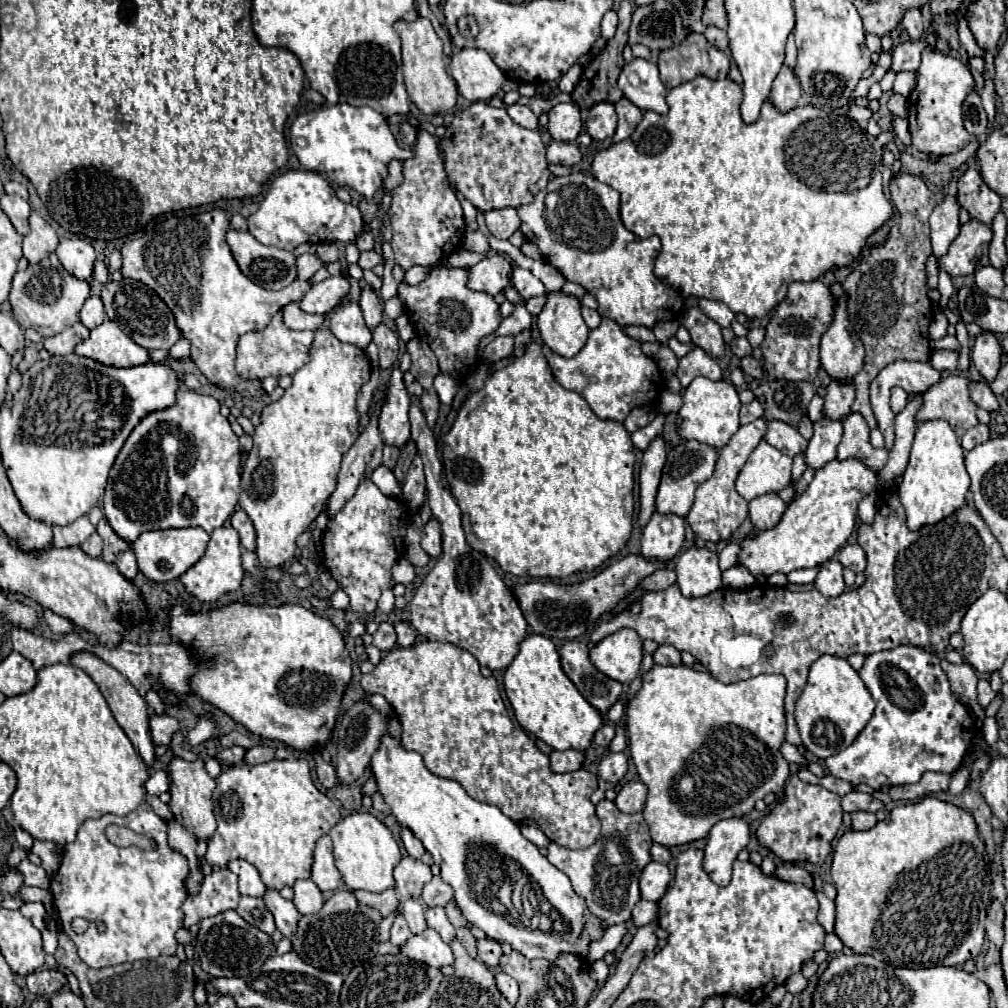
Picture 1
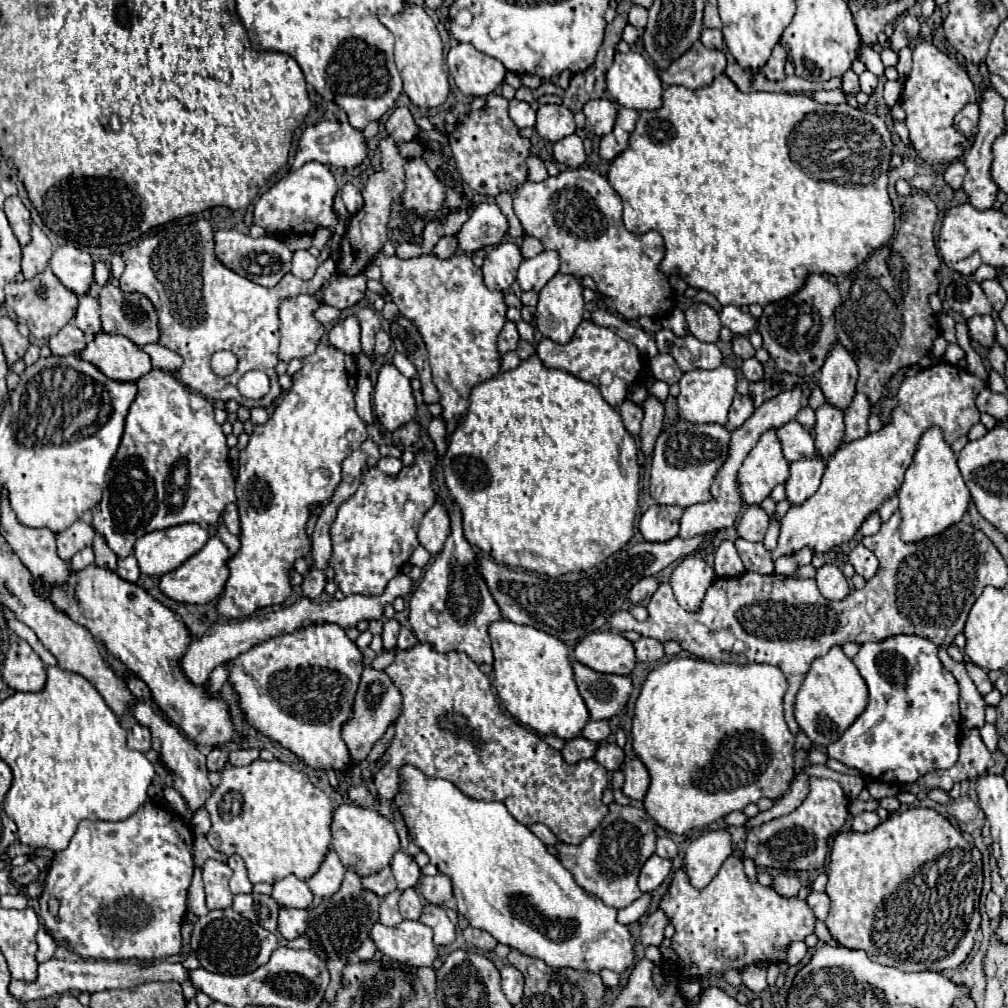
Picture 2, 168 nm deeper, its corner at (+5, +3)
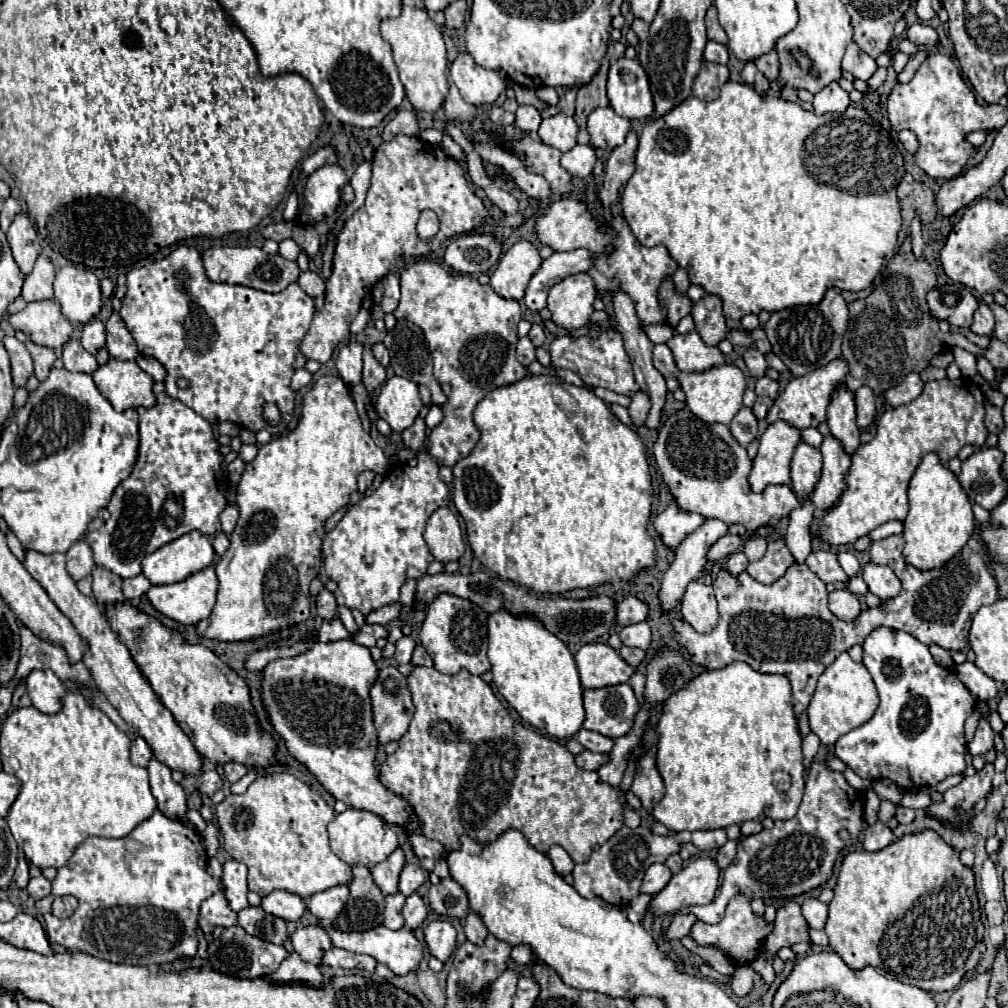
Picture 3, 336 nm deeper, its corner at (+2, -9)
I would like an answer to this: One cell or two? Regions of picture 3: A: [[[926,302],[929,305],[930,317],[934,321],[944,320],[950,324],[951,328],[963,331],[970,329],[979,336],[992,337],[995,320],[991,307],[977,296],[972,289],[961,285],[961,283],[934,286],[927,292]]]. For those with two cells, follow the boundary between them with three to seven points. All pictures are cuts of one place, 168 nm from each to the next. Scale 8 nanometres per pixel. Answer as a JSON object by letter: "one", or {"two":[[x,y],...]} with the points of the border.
{"A":{"two":[[978,296],[977,307],[972,314],[970,328]]}}

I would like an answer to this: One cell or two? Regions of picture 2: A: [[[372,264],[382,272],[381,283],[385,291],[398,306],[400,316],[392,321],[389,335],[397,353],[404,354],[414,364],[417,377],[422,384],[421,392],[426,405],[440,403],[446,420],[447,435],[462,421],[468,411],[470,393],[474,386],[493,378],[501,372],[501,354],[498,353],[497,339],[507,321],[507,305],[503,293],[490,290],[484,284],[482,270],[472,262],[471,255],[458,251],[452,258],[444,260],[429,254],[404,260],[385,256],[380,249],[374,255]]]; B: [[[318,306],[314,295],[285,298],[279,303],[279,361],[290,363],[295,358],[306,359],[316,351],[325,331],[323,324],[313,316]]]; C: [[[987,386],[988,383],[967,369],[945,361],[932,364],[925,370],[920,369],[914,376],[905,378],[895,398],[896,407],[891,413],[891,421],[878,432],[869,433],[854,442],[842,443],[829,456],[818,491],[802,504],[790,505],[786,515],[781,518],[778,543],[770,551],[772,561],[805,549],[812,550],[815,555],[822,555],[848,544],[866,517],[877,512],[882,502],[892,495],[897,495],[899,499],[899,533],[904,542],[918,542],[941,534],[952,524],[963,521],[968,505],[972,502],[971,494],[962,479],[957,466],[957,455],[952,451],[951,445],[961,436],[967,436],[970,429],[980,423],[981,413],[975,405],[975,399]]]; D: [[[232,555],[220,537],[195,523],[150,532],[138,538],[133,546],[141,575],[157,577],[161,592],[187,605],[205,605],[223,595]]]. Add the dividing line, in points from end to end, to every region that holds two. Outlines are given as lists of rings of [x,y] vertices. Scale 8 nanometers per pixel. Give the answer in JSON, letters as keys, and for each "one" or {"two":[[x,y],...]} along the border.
{"A":{"two":[[400,315],[407,317],[411,321],[427,350],[431,379],[439,394],[439,402]]},"B":"one","C":{"two":[[950,445],[943,438],[941,430],[936,425],[931,425],[917,441],[897,494]]},"D":{"two":[[212,533],[201,548],[180,565],[163,573],[158,578]]}}

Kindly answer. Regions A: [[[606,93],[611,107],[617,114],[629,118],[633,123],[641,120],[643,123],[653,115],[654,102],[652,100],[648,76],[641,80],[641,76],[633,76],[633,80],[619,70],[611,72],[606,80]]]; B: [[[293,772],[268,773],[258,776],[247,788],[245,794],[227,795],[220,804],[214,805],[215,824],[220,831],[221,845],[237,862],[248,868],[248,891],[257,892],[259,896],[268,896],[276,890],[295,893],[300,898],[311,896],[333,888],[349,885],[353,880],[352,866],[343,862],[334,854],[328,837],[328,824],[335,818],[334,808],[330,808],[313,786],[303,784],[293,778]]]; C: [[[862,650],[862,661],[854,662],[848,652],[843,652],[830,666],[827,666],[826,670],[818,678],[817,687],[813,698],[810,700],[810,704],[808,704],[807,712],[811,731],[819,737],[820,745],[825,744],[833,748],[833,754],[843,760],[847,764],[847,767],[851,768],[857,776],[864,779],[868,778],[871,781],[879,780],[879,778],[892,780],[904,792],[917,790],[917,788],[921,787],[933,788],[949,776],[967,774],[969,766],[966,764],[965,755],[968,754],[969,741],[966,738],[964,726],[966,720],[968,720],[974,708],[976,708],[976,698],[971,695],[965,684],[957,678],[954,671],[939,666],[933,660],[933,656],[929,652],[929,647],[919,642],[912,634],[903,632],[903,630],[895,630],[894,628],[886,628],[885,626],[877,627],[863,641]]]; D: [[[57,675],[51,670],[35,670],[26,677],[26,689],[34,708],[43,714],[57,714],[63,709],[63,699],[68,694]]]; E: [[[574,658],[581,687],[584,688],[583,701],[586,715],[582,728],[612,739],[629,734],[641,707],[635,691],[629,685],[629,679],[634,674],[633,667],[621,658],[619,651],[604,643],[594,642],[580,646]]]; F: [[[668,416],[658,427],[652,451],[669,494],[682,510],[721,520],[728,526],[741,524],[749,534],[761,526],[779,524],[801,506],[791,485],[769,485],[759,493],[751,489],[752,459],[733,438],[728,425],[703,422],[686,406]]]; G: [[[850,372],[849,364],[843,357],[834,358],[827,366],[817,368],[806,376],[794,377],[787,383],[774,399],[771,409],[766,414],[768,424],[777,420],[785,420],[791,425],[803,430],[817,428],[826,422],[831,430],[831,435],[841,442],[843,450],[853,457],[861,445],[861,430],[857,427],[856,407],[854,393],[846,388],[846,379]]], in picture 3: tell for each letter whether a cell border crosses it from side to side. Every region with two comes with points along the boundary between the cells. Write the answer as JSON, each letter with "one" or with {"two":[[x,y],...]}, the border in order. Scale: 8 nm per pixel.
{"A":"one","B":"one","C":{"two":[[862,660],[876,688],[878,705],[870,718],[850,729],[833,747]]},"D":"one","E":{"two":[[628,683],[623,682],[584,689]]},"F":"one","G":{"two":[[845,387],[837,387],[832,392],[826,407],[826,421]]}}

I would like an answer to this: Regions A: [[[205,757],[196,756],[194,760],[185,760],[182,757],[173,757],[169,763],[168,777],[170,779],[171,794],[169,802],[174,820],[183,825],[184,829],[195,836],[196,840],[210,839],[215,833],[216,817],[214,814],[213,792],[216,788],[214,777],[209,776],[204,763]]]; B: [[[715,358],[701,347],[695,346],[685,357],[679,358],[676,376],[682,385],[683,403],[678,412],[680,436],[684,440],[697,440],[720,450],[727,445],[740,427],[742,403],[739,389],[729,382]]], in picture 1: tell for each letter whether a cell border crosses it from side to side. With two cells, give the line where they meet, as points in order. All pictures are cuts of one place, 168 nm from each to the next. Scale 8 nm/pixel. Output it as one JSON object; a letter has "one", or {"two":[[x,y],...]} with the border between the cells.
{"A":"one","B":{"two":[[723,375],[716,380],[706,376],[697,376],[683,391]]}}

